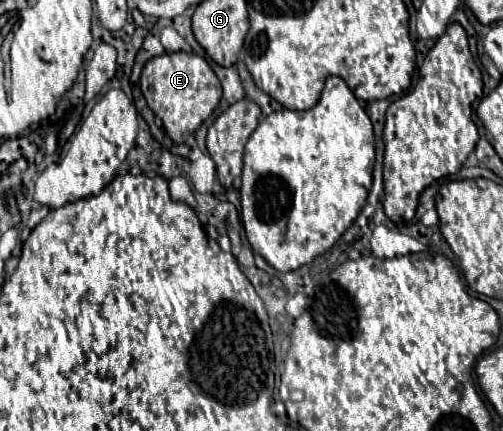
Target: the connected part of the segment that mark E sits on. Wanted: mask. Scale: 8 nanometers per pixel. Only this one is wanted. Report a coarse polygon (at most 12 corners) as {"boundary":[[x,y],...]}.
{"boundary":[[151,58],[141,92],[181,144],[219,104],[205,58]]}

